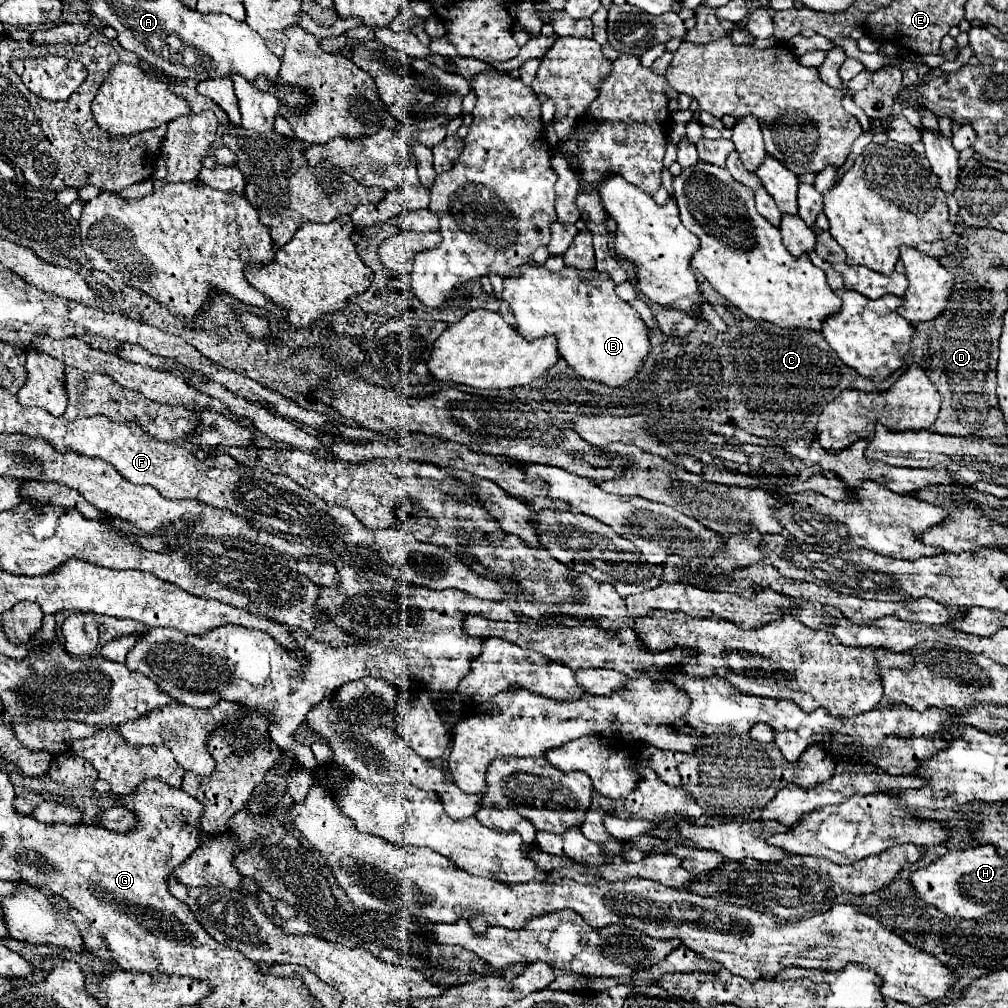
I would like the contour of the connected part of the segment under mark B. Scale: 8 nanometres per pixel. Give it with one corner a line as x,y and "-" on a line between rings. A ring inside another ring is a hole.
530,267
522,277
504,277
504,293
502,299
512,307
518,325
520,335
526,341
542,339
548,335
554,335
558,341
558,353
560,357
574,369
574,373
582,379
596,381
608,387
628,387
630,381
636,379
640,373
644,359
650,353
650,341
646,323
642,321
640,313
632,309
626,301
622,301
616,291
614,283
606,273
588,271
580,273
576,269
564,267
560,273
550,273
544,267

